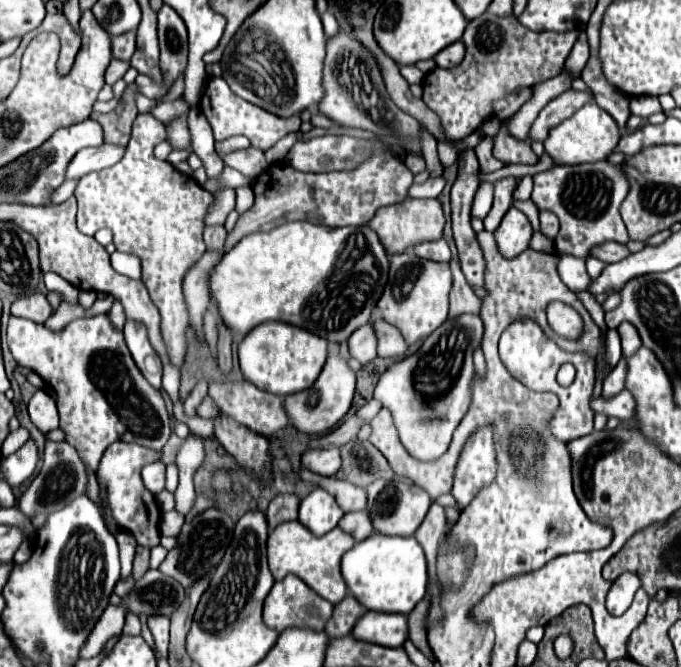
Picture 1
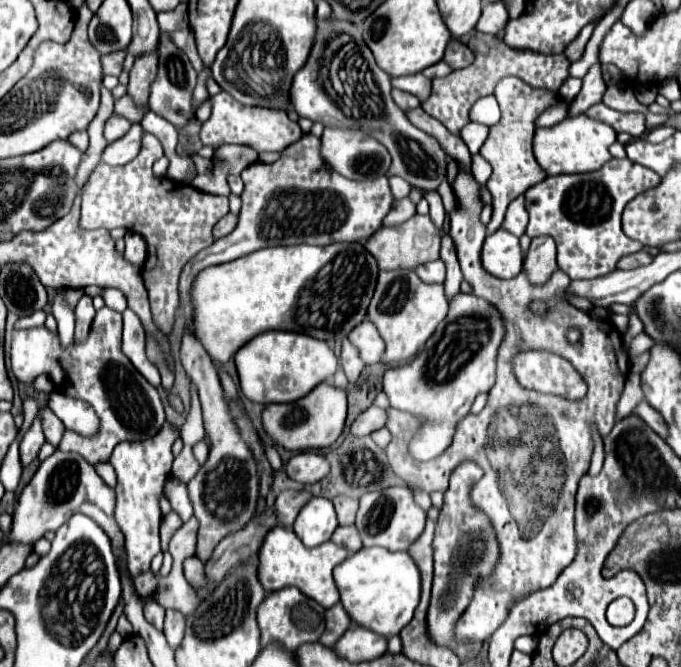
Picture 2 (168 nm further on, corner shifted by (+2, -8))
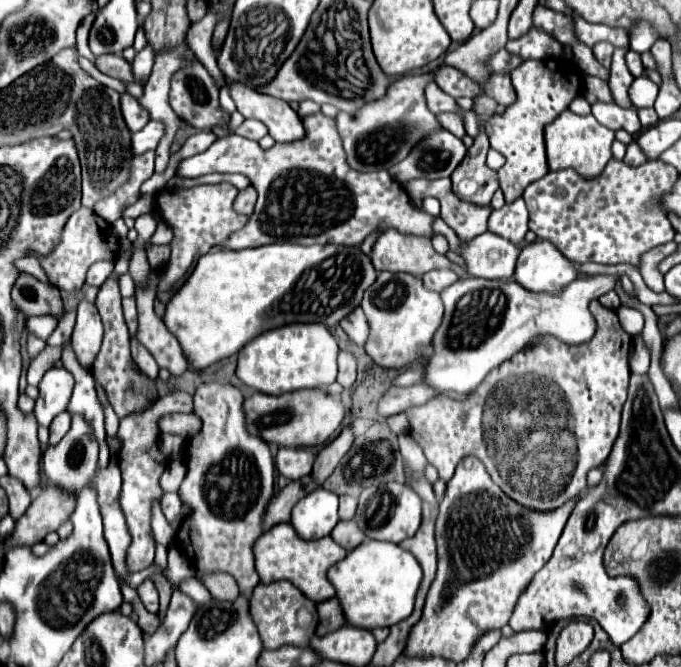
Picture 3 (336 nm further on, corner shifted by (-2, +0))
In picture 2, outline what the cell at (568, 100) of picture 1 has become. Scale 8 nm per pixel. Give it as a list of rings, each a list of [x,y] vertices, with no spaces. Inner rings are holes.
[[[601,64],[591,66],[591,70],[585,74],[583,78],[583,88],[577,94],[577,98],[573,100],[571,108],[569,108],[569,116],[577,116],[587,112],[593,104],[601,102],[603,94],[605,94],[605,80],[603,80],[603,72],[601,72]]]

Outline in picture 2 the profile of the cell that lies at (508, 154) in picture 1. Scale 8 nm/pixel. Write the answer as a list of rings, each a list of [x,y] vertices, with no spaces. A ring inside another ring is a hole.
[[[503,78],[495,88],[495,98],[501,106],[501,120],[499,124],[489,128],[489,136],[481,146],[481,156],[493,166],[493,174],[485,184],[493,198],[493,218],[487,226],[487,234],[499,230],[511,200],[515,200],[527,188],[547,178],[545,170],[539,166],[533,154],[533,134],[537,116],[543,114],[549,106],[553,106],[559,100],[559,94],[543,88],[531,88],[521,78]]]

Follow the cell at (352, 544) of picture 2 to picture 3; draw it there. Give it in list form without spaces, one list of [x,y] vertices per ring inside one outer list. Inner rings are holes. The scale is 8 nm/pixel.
[[[341,520],[333,528],[331,538],[337,544],[341,544],[347,552],[351,552],[353,548],[357,548],[365,540],[365,534],[359,530],[359,526],[355,526],[355,520]]]

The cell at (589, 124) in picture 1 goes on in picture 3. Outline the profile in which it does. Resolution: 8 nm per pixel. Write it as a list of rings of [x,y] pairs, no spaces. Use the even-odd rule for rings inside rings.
[[[565,110],[551,124],[545,126],[545,146],[547,146],[549,170],[573,168],[581,176],[595,178],[603,172],[605,164],[613,158],[613,152],[611,152],[613,140],[615,140],[615,132],[599,124],[593,114],[577,116],[571,110]]]

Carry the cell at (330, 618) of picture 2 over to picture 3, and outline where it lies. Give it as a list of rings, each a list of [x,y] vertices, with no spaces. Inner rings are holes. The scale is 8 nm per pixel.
[[[331,598],[331,600],[325,600],[325,602],[317,604],[317,612],[319,612],[317,636],[325,636],[329,632],[335,632],[335,630],[339,630],[341,626],[347,624],[343,608],[341,608],[337,598]]]

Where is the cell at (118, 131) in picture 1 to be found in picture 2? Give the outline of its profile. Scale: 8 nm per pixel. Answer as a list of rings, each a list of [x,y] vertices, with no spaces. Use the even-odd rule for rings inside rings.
[[[143,54],[135,58],[135,64],[129,72],[129,96],[135,98],[137,104],[145,104],[149,100],[149,88],[157,76],[157,64],[159,56],[155,54]]]

